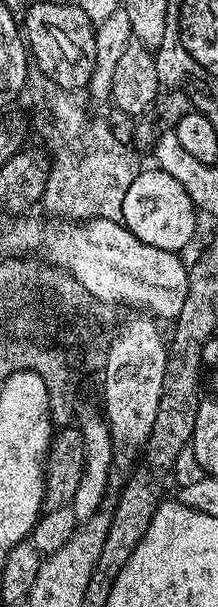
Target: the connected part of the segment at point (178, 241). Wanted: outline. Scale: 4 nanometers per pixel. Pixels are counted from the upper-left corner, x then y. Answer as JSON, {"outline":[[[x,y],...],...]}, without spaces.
{"outline":[[[156,168],[142,169],[123,198],[122,225],[143,243],[165,251],[181,252],[195,234],[197,218],[196,206],[183,186]]]}

